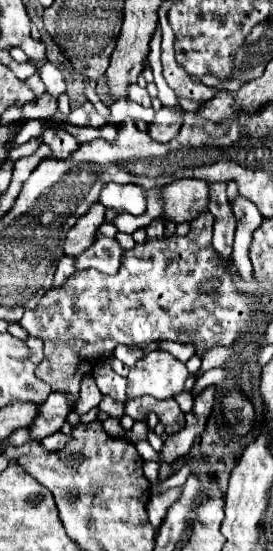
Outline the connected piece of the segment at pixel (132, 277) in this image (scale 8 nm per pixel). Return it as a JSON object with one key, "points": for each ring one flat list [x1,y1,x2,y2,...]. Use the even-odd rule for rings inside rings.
{"points":[[206,210,202,212,198,218,192,220,192,226,190,226,190,232,186,236,170,236,170,238,146,238,144,244,136,244,134,248,126,250,124,256,122,256,122,264,120,264,120,270,116,272,115,276,109,276,102,273,102,280,100,280,100,274,96,270,82,270,82,272,74,272,60,288,54,288,54,290,48,290,42,300,38,302,38,308,34,310,34,314,24,314,24,318,20,320,22,328,30,334,30,336,36,336,44,342,44,360,40,362,40,366,36,368,38,372,38,378,48,382,52,390,64,390,64,392,70,392,74,394,74,398,78,398,78,390,80,390,80,378,84,374,92,374,92,368,94,364,102,358,104,352,112,352,118,344,134,344,134,346,146,346,150,342,158,342,158,340,172,340,172,342,180,342,180,344,194,344,196,346,196,356,204,356,210,348,214,346,232,346,234,340,238,338,240,332,244,332,256,318,256,304,254,300,248,296,248,294,242,294,238,290,232,288,232,264,226,264,226,260,220,258,220,254,214,250,212,246,212,230,214,230,214,216],[72,384,78,384,78,390,72,390]]}

